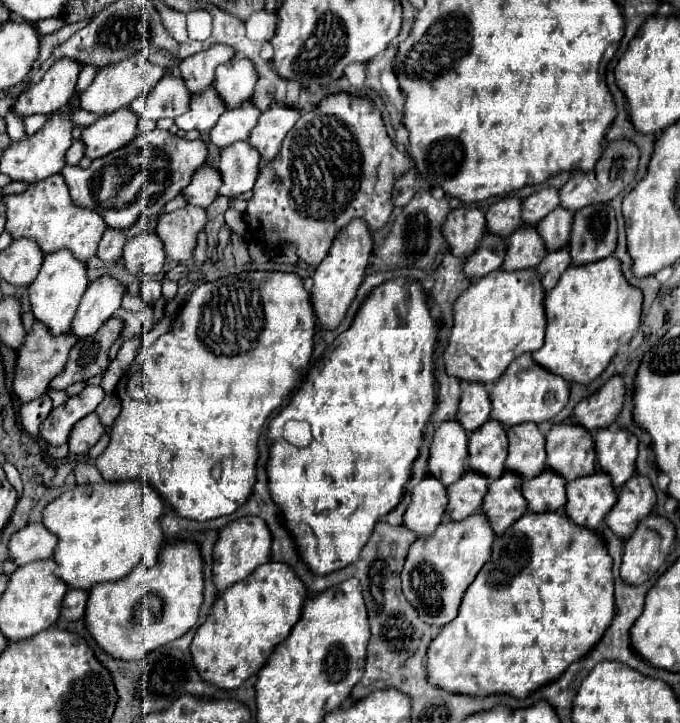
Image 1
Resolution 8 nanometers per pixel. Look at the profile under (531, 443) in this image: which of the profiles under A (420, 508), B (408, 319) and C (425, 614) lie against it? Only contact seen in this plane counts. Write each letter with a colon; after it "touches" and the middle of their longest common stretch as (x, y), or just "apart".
A: apart
B: apart
C: apart

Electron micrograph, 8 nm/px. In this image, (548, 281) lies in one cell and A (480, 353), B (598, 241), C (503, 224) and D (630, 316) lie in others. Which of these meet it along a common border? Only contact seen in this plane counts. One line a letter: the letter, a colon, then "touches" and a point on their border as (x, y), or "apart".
A: touches (540, 280)
B: touches (569, 255)
C: apart
D: touches (559, 279)

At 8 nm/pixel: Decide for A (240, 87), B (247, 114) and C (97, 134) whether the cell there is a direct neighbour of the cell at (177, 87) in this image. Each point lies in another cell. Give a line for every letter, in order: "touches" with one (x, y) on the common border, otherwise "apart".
A: apart
B: apart
C: touches (134, 112)

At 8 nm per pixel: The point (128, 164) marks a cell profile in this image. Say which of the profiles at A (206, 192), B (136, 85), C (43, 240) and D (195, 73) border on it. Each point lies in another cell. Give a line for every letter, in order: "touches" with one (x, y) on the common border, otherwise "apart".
A: touches (191, 177)
B: apart
C: touches (80, 206)
D: apart

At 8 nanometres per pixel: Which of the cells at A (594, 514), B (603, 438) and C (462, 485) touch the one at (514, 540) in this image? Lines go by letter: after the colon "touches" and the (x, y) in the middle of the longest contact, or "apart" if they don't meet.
A: touches (575, 523)
B: apart
C: apart

